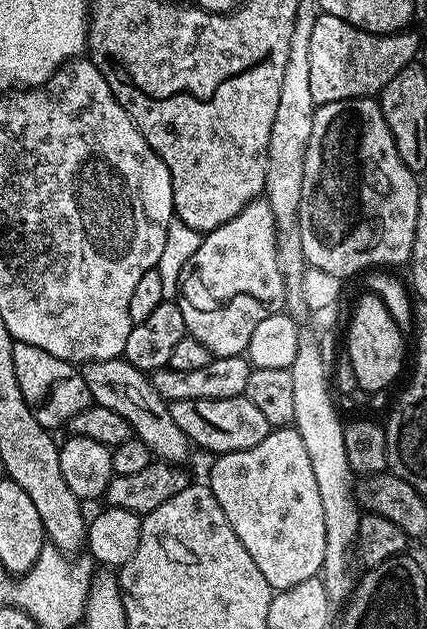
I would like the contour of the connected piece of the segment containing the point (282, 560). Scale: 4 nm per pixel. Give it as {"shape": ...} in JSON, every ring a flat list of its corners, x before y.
{"shape":[[295,427,273,428,266,435,266,439,262,439,262,443,258,443,258,447,250,447,246,451,221,453,213,461,216,462,213,463,212,470,208,473,207,484,210,486,212,494,218,499,230,527,234,527,234,535,238,535,238,539,242,539,242,547,246,547,246,551,250,551,250,559,254,559,254,563,258,563,258,571,262,571,262,575,266,575,266,583,270,583,273,591,289,589,298,583,306,583,306,579,317,576,326,555,326,515,322,515,322,494,318,492,318,479,314,479,314,467,310,467,310,455,306,455,306,443,302,443,302,435,298,435]]}

